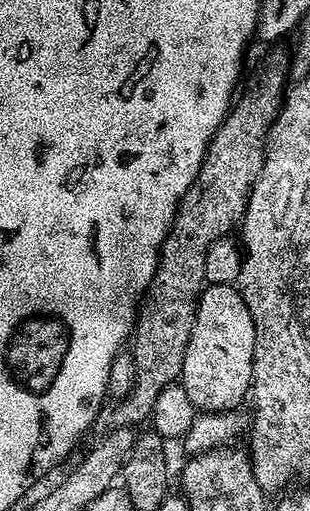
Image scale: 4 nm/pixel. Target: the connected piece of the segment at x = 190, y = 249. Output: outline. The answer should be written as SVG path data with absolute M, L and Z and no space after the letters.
M271 47L255 82L247 90L238 94L228 114L223 118L223 124L215 132L211 146L207 148L205 159L197 171L197 179L185 191L179 201L175 218L167 238L159 246L155 262L155 274L147 282L145 296L137 309L135 328L133 330L133 352L137 375L133 383L133 391L127 397L120 397L114 402L115 410L111 413L111 425L115 427L139 427L142 421L146 422L153 411L153 403L157 403L157 395L165 391L165 387L176 384L183 375L183 360L185 347L189 347L189 335L193 335L193 323L197 315L199 297L204 291L207 276L205 275L205 255L217 239L228 236L231 228L238 226L247 210L247 200L261 175L261 167L265 163L267 154L267 139L271 135L271 127L279 118L279 111L283 107L283 98L289 88L288 73L291 67L292 54L287 49Z

